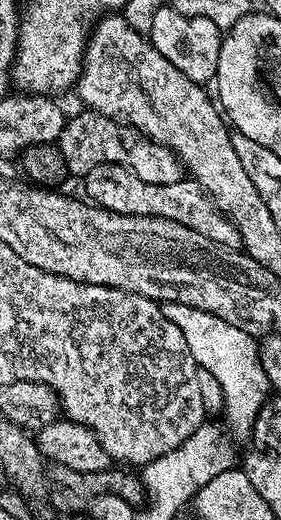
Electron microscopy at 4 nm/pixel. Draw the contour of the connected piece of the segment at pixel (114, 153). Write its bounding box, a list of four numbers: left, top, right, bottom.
[55,108,183,184]

